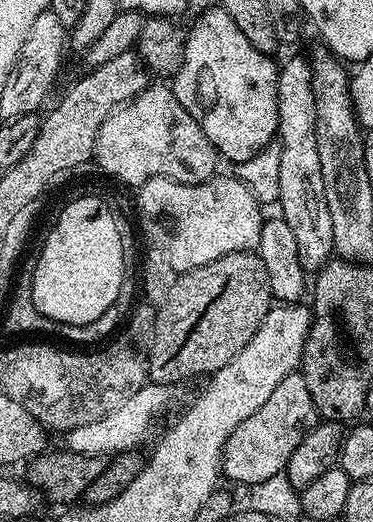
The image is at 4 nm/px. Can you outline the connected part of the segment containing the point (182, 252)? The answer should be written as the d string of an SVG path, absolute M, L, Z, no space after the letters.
M156 177L137 188L138 207L167 213L172 224L170 261L180 272L208 265L228 253L254 251L264 222L263 208L256 197L236 177L207 179L205 183L177 183Z

